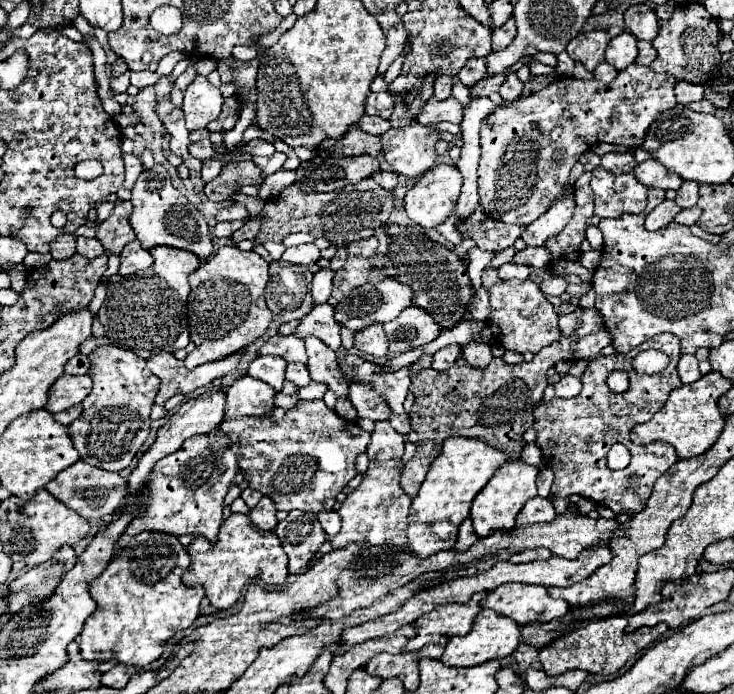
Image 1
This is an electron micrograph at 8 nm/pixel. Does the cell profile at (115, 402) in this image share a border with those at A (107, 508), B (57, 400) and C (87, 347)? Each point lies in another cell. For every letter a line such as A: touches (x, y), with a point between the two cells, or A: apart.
A: touches (98, 467)
B: touches (90, 388)
C: touches (98, 346)

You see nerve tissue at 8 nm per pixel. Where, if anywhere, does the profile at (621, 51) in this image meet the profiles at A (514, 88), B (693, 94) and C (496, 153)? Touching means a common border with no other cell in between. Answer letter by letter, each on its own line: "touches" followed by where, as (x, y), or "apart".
A: apart
B: apart
C: touches (626, 66)

